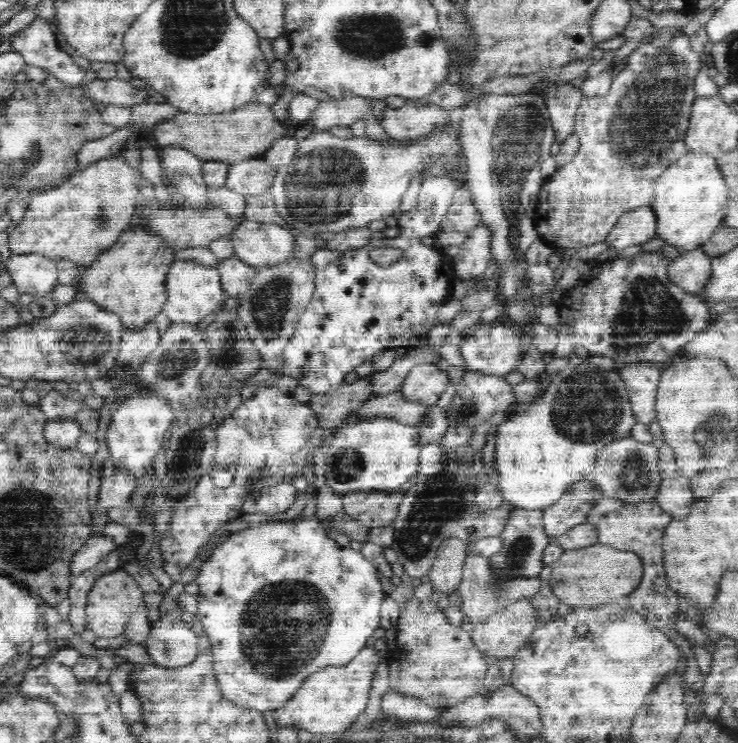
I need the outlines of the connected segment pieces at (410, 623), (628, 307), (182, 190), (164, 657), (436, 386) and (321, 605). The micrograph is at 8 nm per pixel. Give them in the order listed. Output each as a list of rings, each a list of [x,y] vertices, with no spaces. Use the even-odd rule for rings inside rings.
[[[441,593],[436,604],[429,598],[418,598],[416,594],[406,597],[395,626],[397,642],[400,642],[398,652],[396,658],[384,664],[386,668],[390,666],[388,690],[402,696],[414,696],[422,704],[444,711],[471,696],[482,694],[484,676],[489,669],[471,633],[448,623],[443,613],[443,609],[449,607],[447,596]]]
[[[658,250],[654,251],[640,251],[633,256],[627,258],[616,257],[614,259],[601,260],[601,263],[588,267],[588,269],[581,274],[580,278],[575,282],[574,286],[570,289],[563,291],[561,300],[558,302],[558,310],[560,311],[560,320],[558,320],[558,326],[556,326],[558,345],[555,347],[554,353],[556,357],[568,357],[572,353],[579,351],[583,355],[595,355],[595,356],[607,356],[617,361],[620,365],[630,365],[632,363],[664,363],[666,361],[674,361],[678,357],[682,357],[684,348],[692,342],[696,336],[705,332],[710,328],[716,319],[714,314],[712,303],[706,299],[695,295],[692,292],[684,290],[681,286],[674,284],[668,276],[668,271],[673,263],[673,260],[666,258],[664,254]]]
[[[166,144],[166,146],[159,146],[159,145],[154,146],[157,150],[158,159],[160,159],[163,178],[165,179],[165,182],[167,184],[173,185],[174,187],[177,188],[177,192],[185,196],[184,206],[188,206],[191,208],[206,208],[208,204],[206,204],[206,195],[204,195],[204,192],[206,192],[207,184],[203,179],[203,172],[202,172],[203,160],[201,158],[198,158],[198,156],[196,156],[190,149],[184,148],[183,146],[178,144]]]
[[[180,609],[161,612],[161,618],[151,624],[149,637],[143,642],[143,646],[153,656],[153,662],[162,666],[182,666],[196,658],[199,635],[192,630],[191,623],[182,621],[181,614]]]
[[[420,364],[412,368],[401,386],[401,391],[408,400],[436,405],[449,384],[450,378],[447,372],[440,370],[438,364]]]
[[[303,516],[291,521],[259,523],[255,527],[228,534],[199,570],[195,581],[200,589],[197,595],[199,605],[196,615],[200,616],[204,634],[211,640],[214,672],[222,694],[242,708],[254,709],[261,713],[282,708],[302,686],[304,680],[318,668],[340,666],[350,662],[358,651],[366,646],[366,639],[370,638],[374,630],[379,627],[380,606],[387,596],[380,583],[380,574],[376,567],[361,551],[339,545],[316,519]]]

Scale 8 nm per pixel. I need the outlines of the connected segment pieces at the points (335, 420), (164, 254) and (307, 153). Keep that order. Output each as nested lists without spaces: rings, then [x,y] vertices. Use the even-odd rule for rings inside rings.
[[[368,378],[358,379],[352,384],[342,385],[328,395],[312,395],[307,404],[312,409],[322,433],[328,436],[336,432],[346,417],[353,416],[366,399],[374,396],[370,394],[368,382]]]
[[[144,220],[134,226],[129,225],[118,240],[105,250],[96,262],[93,262],[83,275],[79,277],[78,287],[82,290],[84,297],[98,303],[98,305],[118,313],[122,317],[125,329],[143,328],[150,320],[163,310],[163,305],[168,299],[167,296],[167,276],[172,263],[177,260],[177,248],[170,246],[159,232],[152,232],[149,224]]]
[[[458,123],[449,131],[438,131],[425,141],[410,144],[373,141],[367,136],[342,138],[328,131],[314,129],[299,142],[296,156],[278,168],[273,185],[269,188],[276,213],[282,218],[282,222],[296,233],[308,230],[316,235],[362,228],[372,220],[384,219],[398,210],[401,197],[409,187],[411,177],[420,171],[423,161],[435,160],[444,166],[447,161],[455,162],[462,158],[462,146],[458,136]]]

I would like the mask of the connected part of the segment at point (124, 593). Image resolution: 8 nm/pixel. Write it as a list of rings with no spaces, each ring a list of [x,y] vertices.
[[[122,567],[98,578],[90,589],[85,610],[89,626],[98,636],[98,639],[123,634],[128,620],[134,617],[143,597],[144,593],[141,588],[134,582],[130,573]]]

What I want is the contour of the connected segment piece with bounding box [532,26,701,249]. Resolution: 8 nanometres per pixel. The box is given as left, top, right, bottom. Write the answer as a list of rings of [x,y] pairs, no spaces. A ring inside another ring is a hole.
[[[666,26],[658,28],[658,34],[653,34],[654,28],[645,39],[640,41],[640,44],[632,50],[632,53],[626,57],[625,61],[615,70],[612,78],[611,86],[603,97],[582,97],[578,104],[576,115],[574,116],[574,134],[578,136],[580,147],[578,152],[572,157],[572,159],[565,165],[557,168],[556,172],[548,179],[544,180],[542,186],[537,195],[535,195],[534,203],[534,215],[532,217],[536,233],[539,238],[552,248],[577,248],[596,244],[607,240],[609,232],[616,226],[618,218],[624,214],[624,210],[630,211],[638,208],[644,204],[651,204],[653,201],[655,180],[678,158],[678,156],[684,154],[688,150],[685,141],[688,127],[690,126],[690,119],[692,116],[692,108],[694,101],[697,99],[695,93],[695,76],[700,72],[701,62],[700,53],[694,52],[690,45],[690,34],[686,34],[683,27]]]

